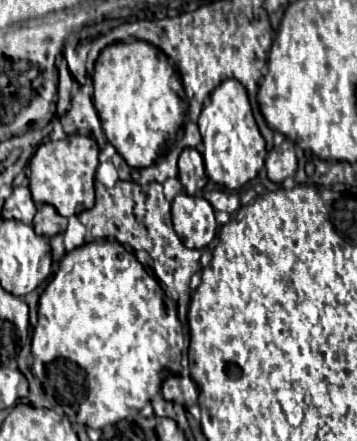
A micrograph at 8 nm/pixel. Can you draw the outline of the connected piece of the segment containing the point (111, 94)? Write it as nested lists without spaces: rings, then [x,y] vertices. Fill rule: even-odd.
[[[138,39],[112,43],[100,51],[92,79],[94,79],[92,101],[102,121],[104,135],[130,167],[150,167],[162,153],[174,147],[178,131],[182,129],[184,123],[188,100],[185,98],[181,79],[174,71],[174,67],[168,63],[168,57],[158,47]]]

